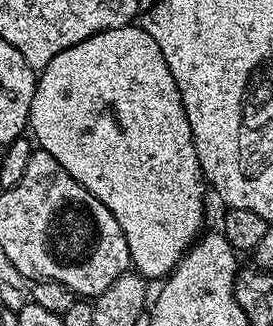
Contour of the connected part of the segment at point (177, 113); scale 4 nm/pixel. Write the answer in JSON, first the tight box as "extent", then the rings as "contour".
{"extent":[29,24,205,280],"contour":[[[132,24],[112,30],[102,30],[99,34],[81,40],[81,44],[73,44],[73,48],[65,48],[65,52],[57,52],[57,56],[53,56],[53,60],[49,60],[46,68],[38,71],[33,92],[33,104],[31,105],[29,130],[38,149],[49,152],[49,156],[53,156],[53,160],[57,160],[57,164],[61,164],[61,168],[65,168],[65,172],[69,172],[69,176],[73,176],[73,180],[77,180],[77,184],[81,184],[89,192],[93,192],[93,196],[97,196],[97,200],[101,200],[101,204],[105,204],[105,208],[109,208],[109,212],[113,212],[117,224],[121,224],[121,232],[125,232],[125,240],[129,244],[131,253],[131,265],[144,278],[148,280],[166,279],[176,264],[183,259],[188,248],[204,233],[203,190],[205,191],[205,179],[197,158],[197,148],[193,144],[189,116],[185,112],[185,104],[181,100],[177,80],[173,80],[173,72],[169,72],[169,64],[165,64],[165,56],[161,52],[161,47],[158,46],[157,40],[153,40],[153,36],[149,36],[149,32],[143,30],[142,25]]]}

